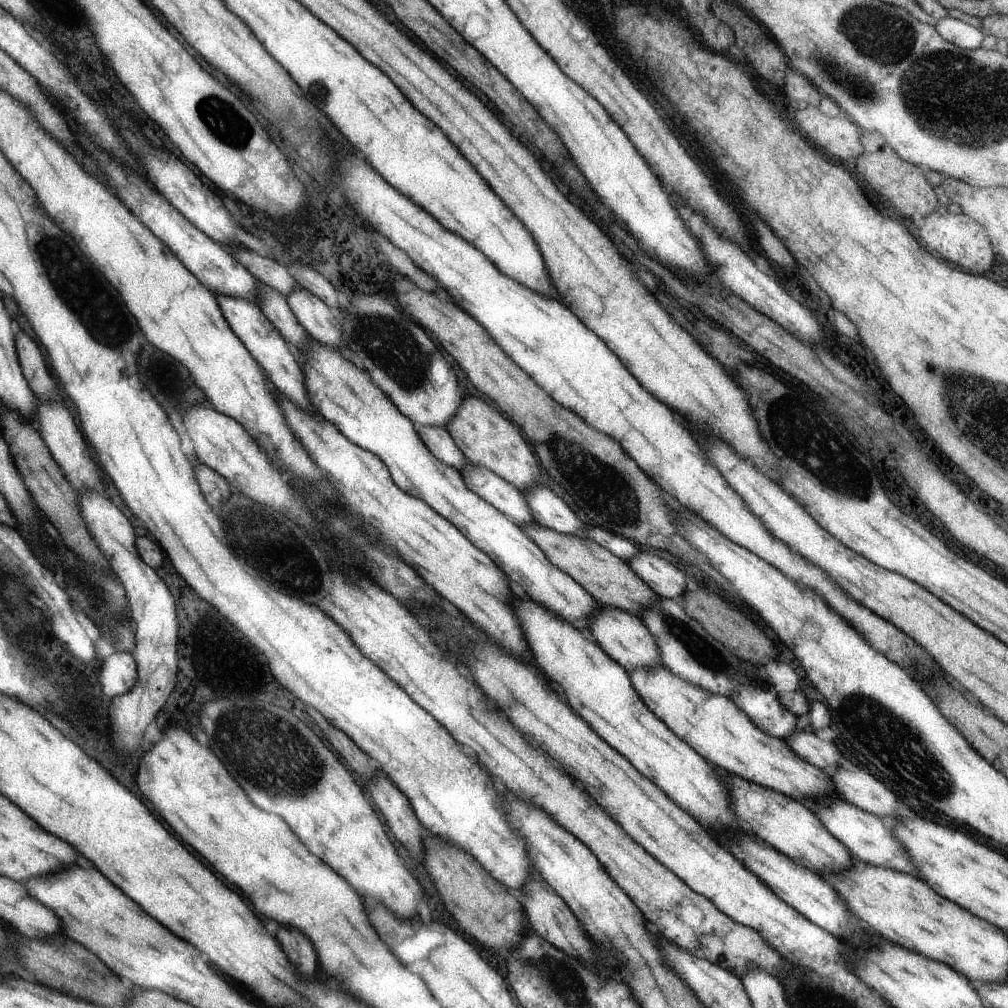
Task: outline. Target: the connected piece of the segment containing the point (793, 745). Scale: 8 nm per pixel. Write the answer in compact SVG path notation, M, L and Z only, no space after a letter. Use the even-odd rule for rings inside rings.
M814 730L802 732L792 731L784 740L791 752L812 766L828 770L840 765L840 752L834 748L834 743L826 743L818 738Z

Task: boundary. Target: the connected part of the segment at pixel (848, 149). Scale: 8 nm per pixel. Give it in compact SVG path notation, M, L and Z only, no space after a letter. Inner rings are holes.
M803 105L796 114L800 132L836 160L848 162L864 152L862 131L846 116L826 116L819 107Z

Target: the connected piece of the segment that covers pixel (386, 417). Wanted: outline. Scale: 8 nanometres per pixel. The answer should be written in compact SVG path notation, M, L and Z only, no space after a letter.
M314 338L309 342L310 350L304 352L306 360L302 362L302 372L306 374L310 400L316 408L320 408L320 414L330 418L334 426L342 426L346 436L354 438L354 442L366 446L366 450L374 450L374 454L390 466L394 482L403 491L426 501L438 514L457 526L474 546L482 546L482 550L486 550L486 554L490 554L508 578L520 584L530 598L546 602L550 610L558 610L562 618L570 618L570 622L574 622L580 630L588 628L590 614L600 607L593 595L556 566L517 523L471 491L460 470L435 456L422 442L414 422L402 416L396 406L388 402L382 390L372 384L370 376L340 354L340 348L332 348Z

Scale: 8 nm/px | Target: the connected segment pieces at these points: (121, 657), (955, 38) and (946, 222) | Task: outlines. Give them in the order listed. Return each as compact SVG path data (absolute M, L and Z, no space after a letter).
M114 652L100 666L100 688L108 698L130 692L136 684L137 659L130 653Z
M953 17L940 19L934 28L948 42L954 43L956 46L966 50L974 50L980 47L986 35L983 30Z
M936 212L925 216L926 224L920 228L920 242L930 250L940 254L944 260L972 272L972 274L984 274L995 264L997 254L993 249L993 242L987 235L985 228L968 215L948 213L947 216Z

